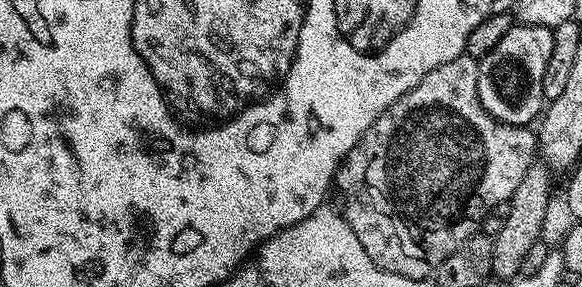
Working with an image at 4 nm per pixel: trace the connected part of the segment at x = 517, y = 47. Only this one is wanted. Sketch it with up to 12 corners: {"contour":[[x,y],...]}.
{"contour":[[516,23],[478,60],[497,123],[545,110],[552,28]]}

